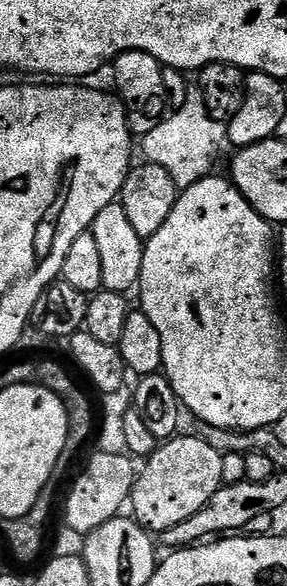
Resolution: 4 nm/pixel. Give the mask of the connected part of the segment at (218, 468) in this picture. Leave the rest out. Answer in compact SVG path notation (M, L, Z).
M176 436L156 445L154 452L142 463L135 480L135 487L131 490L129 510L135 521L152 535L162 536L169 528L177 528L177 524L181 524L184 520L189 520L189 516L201 512L201 508L205 508L205 504L209 504L209 500L213 500L213 496L224 486L222 460L223 454L219 453L217 448L211 447L201 437Z

